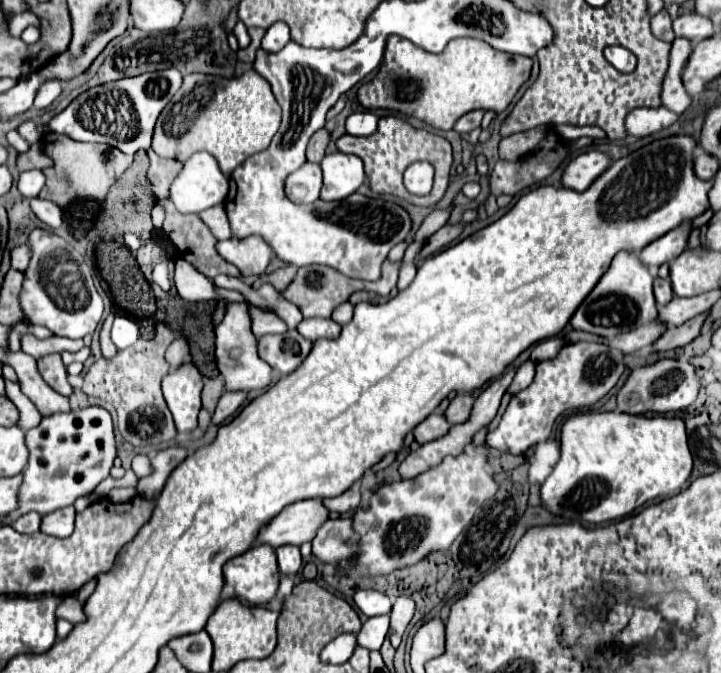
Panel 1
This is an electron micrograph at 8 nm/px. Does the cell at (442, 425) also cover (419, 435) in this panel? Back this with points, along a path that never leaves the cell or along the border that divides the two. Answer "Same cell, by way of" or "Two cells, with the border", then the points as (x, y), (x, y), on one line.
Same cell, by way of (431, 432)

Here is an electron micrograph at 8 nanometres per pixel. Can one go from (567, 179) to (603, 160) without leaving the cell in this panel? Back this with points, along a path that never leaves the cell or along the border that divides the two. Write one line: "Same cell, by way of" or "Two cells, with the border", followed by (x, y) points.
Same cell, by way of (577, 182), (595, 168)

